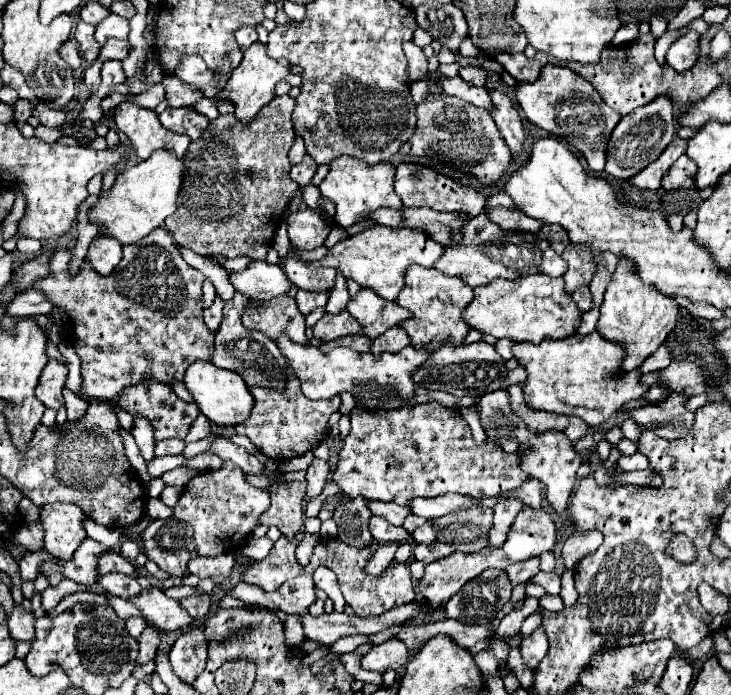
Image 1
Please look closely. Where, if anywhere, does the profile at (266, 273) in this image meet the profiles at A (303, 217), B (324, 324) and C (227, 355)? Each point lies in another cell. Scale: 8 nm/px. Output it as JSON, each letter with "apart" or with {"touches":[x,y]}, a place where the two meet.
{"A":"apart","B":"apart","C":{"touches":[242,295]}}

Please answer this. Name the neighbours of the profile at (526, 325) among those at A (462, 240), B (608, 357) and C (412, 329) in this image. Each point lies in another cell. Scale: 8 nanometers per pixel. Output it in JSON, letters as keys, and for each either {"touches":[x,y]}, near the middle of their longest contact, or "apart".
{"A":{"touches":[505,278]},"B":{"touches":[545,339]},"C":{"touches":[464,309]}}

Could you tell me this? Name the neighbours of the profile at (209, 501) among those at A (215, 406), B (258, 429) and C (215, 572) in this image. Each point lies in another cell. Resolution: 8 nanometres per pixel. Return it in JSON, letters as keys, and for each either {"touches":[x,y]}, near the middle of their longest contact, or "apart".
{"A":"apart","B":"apart","C":{"touches":[215,555]}}

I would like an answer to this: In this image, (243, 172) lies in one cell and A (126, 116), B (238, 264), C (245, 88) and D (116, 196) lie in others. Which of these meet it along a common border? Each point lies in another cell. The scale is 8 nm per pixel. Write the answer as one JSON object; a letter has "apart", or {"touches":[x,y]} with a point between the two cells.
{"A":{"touches":[186,148]},"B":{"touches":[240,256]},"C":{"touches":[254,116]},"D":{"touches":[178,192]}}

